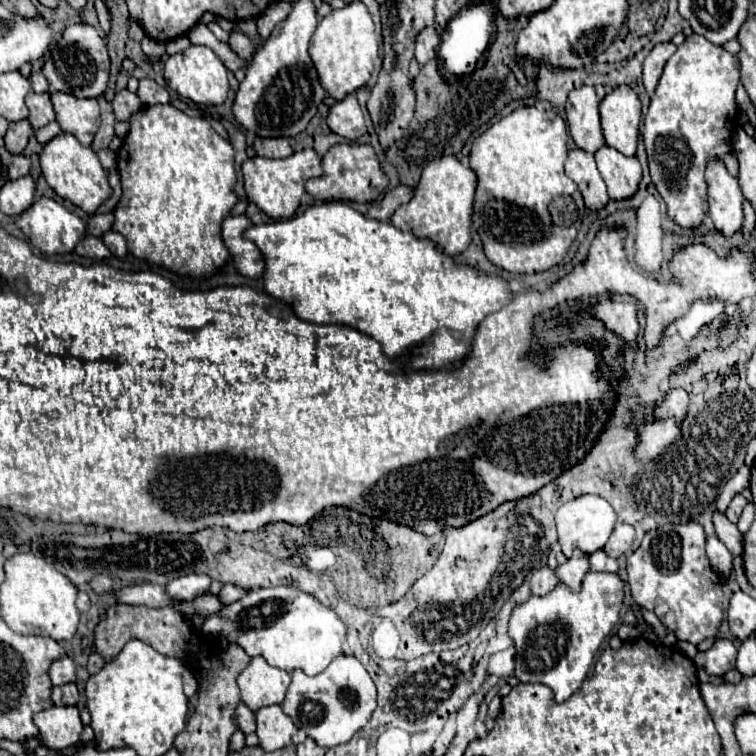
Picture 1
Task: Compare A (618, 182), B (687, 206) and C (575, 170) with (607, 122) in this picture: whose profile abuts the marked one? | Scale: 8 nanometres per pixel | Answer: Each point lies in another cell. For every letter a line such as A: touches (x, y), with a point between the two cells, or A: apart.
A: touches (619, 151)
B: touches (641, 126)
C: apart

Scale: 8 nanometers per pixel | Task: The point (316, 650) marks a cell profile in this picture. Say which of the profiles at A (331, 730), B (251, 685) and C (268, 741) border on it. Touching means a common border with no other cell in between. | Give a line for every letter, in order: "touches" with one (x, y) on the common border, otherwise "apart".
A: touches (317, 673)
B: touches (270, 664)
C: apart

